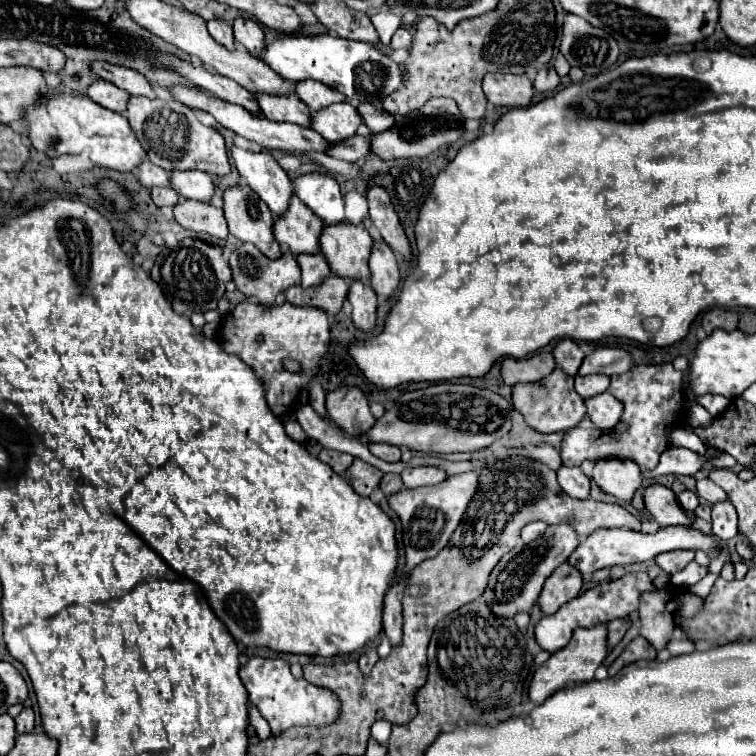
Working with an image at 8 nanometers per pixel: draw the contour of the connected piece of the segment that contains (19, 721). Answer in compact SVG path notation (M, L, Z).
M25 707L17 717L15 717L17 733L31 733L33 731L33 709Z

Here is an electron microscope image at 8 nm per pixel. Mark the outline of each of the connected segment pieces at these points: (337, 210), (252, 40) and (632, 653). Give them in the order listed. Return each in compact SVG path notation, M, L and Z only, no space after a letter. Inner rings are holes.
M307 173L295 179L297 197L319 215L327 225L341 223L345 219L343 195L339 183L325 173Z
M237 17L233 21L233 37L235 37L235 41L243 43L249 53L259 51L259 47L263 47L263 39L265 39L261 25L257 21L245 19L245 17Z
M637 635L637 637L623 649L623 653L609 665L609 675L611 675L611 677L617 675L625 665L635 663L635 661L639 661L639 659L655 659L655 657L657 657L655 647L653 647L647 639L643 639L641 635Z

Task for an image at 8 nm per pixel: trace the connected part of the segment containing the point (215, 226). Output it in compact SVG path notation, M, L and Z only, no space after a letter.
M181 199L175 205L175 221L185 229L211 233L217 239L225 239L229 235L223 211L209 205L209 203L201 203L201 201L193 201L193 199Z

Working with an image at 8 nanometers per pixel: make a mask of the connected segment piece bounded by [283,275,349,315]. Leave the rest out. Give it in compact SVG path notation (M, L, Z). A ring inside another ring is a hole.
M331 275L327 277L323 283L319 283L317 287L301 287L301 285L295 285L295 287L289 287L283 291L285 299L293 305L301 305L301 307L319 307L331 315L339 313L341 311L341 305L343 305L343 299L347 297L347 291L349 291L349 283L347 279L343 277L337 277L337 275Z

